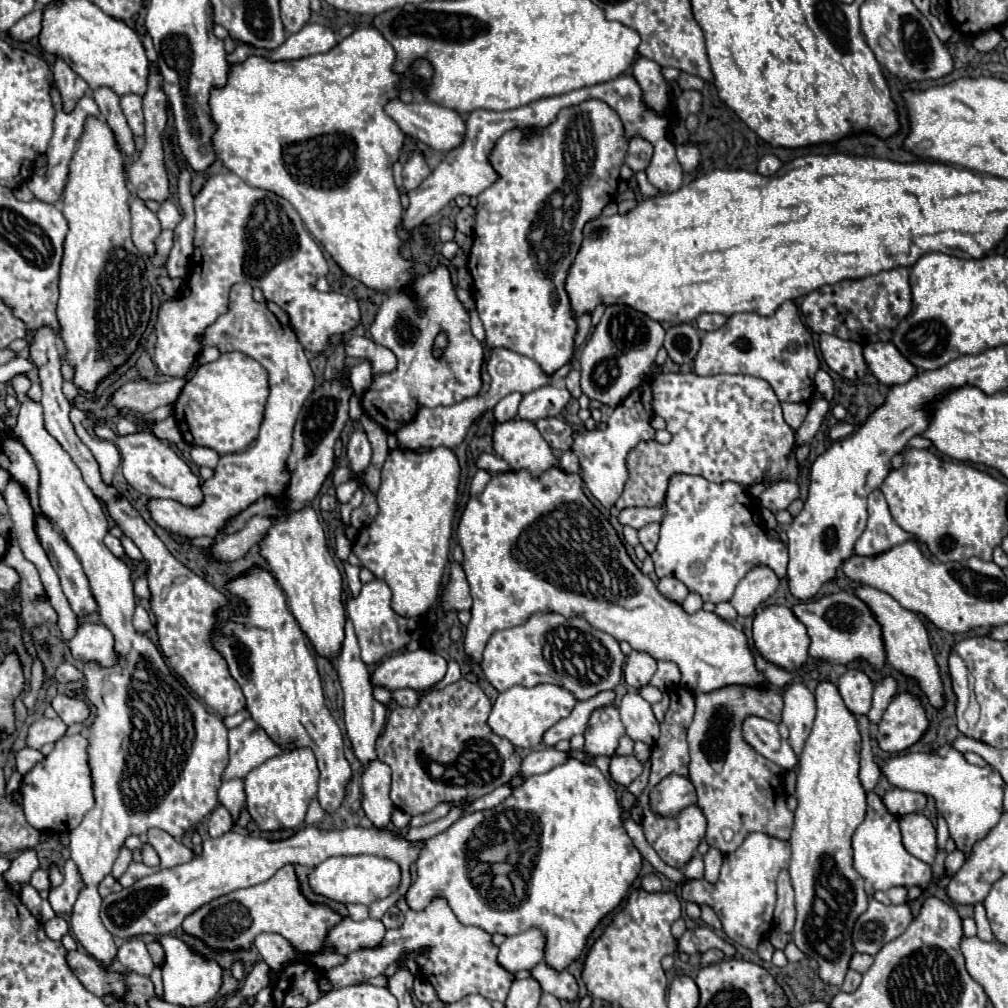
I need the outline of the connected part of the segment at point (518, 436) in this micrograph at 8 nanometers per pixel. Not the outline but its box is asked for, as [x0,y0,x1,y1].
[492,419,558,475]

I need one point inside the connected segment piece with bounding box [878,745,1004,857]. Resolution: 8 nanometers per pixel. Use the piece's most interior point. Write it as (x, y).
(969, 797)

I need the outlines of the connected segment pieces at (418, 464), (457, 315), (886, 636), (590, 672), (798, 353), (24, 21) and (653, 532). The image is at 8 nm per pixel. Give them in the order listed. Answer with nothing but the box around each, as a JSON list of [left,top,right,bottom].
[[352,447,460,617],[362,265,484,433],[854,585,944,707],[482,613,624,701],[694,301,820,403],[10,3,44,41],[638,523,660,553]]

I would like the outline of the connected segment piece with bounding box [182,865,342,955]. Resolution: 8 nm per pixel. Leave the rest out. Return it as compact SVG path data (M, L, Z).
M292 865L282 867L272 879L262 885L254 885L250 889L238 889L228 895L222 895L212 901L212 905L204 905L192 915L188 915L182 923L184 931L202 939L206 945L214 949L248 949L258 933L278 933L286 935L288 943L300 953L318 955L332 953L332 949L324 949L324 937L328 937L328 929L338 925L342 917L324 903L310 903L302 891L298 877Z

